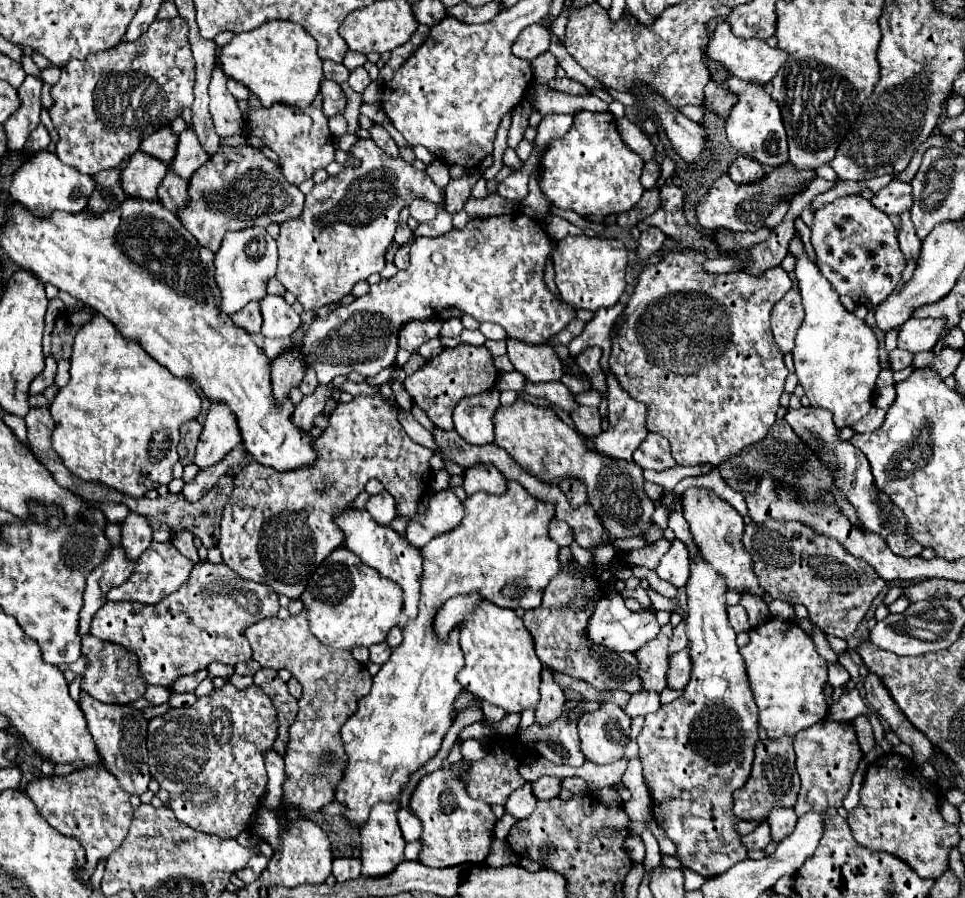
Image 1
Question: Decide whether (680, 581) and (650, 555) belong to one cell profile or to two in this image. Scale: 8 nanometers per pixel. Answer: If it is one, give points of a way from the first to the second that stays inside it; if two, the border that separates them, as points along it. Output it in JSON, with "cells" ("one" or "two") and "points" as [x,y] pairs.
{"cells":"two","points":[[655,570],[657,569],[657,566],[659,565],[661,558],[669,551],[669,548],[671,547],[671,542]]}

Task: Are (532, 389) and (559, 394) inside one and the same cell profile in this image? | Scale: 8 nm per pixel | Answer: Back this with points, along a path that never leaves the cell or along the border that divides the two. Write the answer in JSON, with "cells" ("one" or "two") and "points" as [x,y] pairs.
{"cells":"one","points":[[546,387]]}

